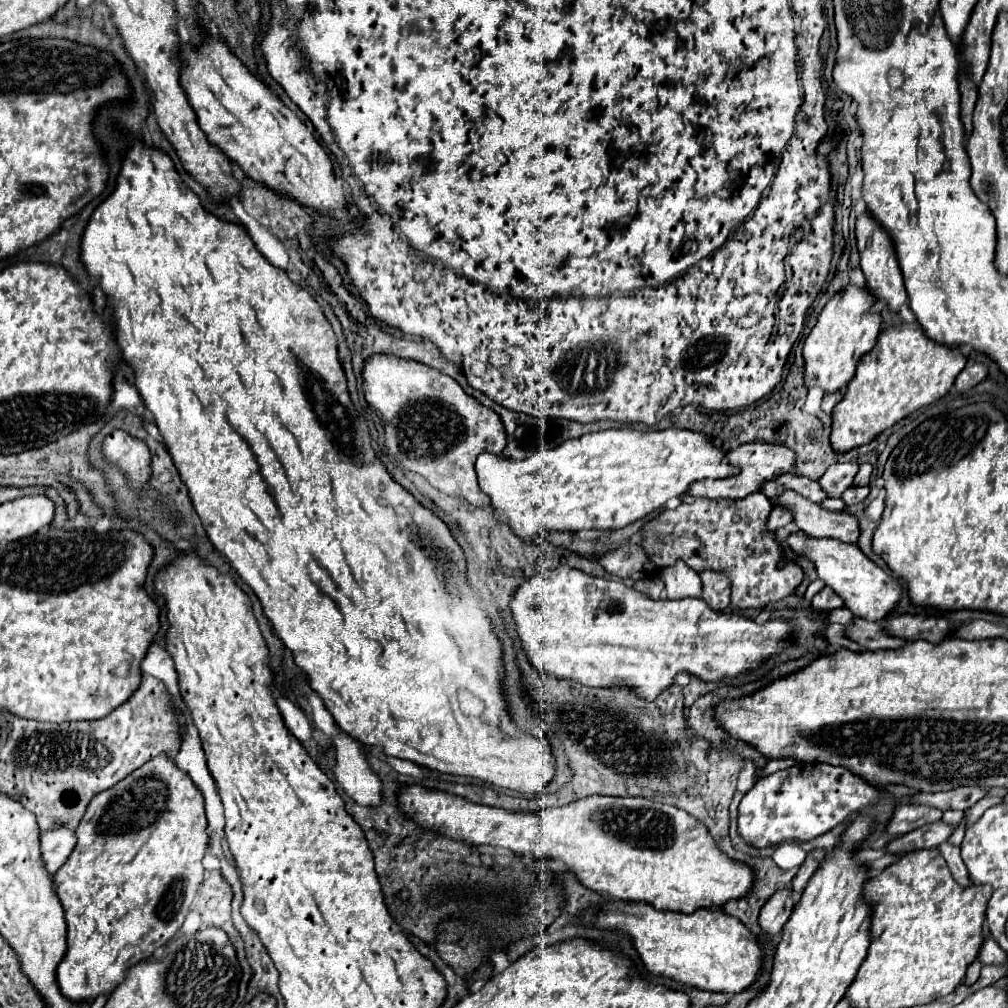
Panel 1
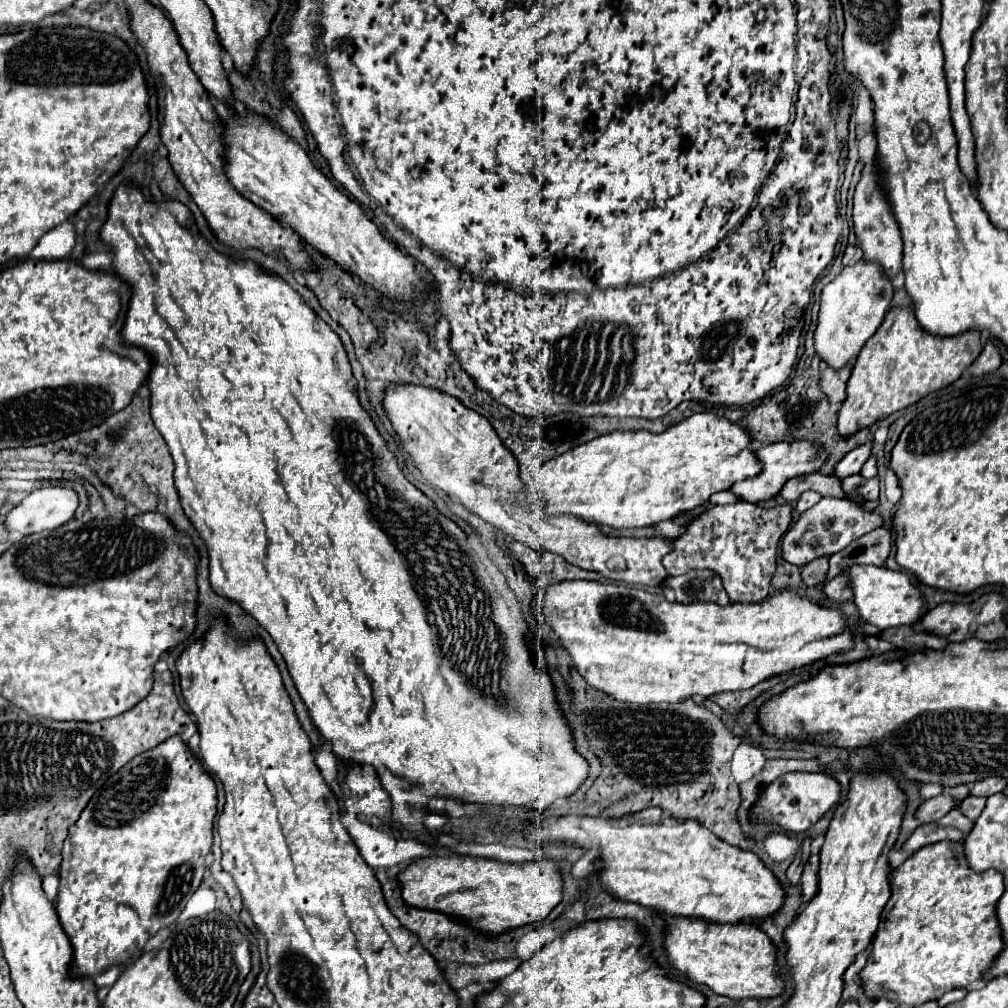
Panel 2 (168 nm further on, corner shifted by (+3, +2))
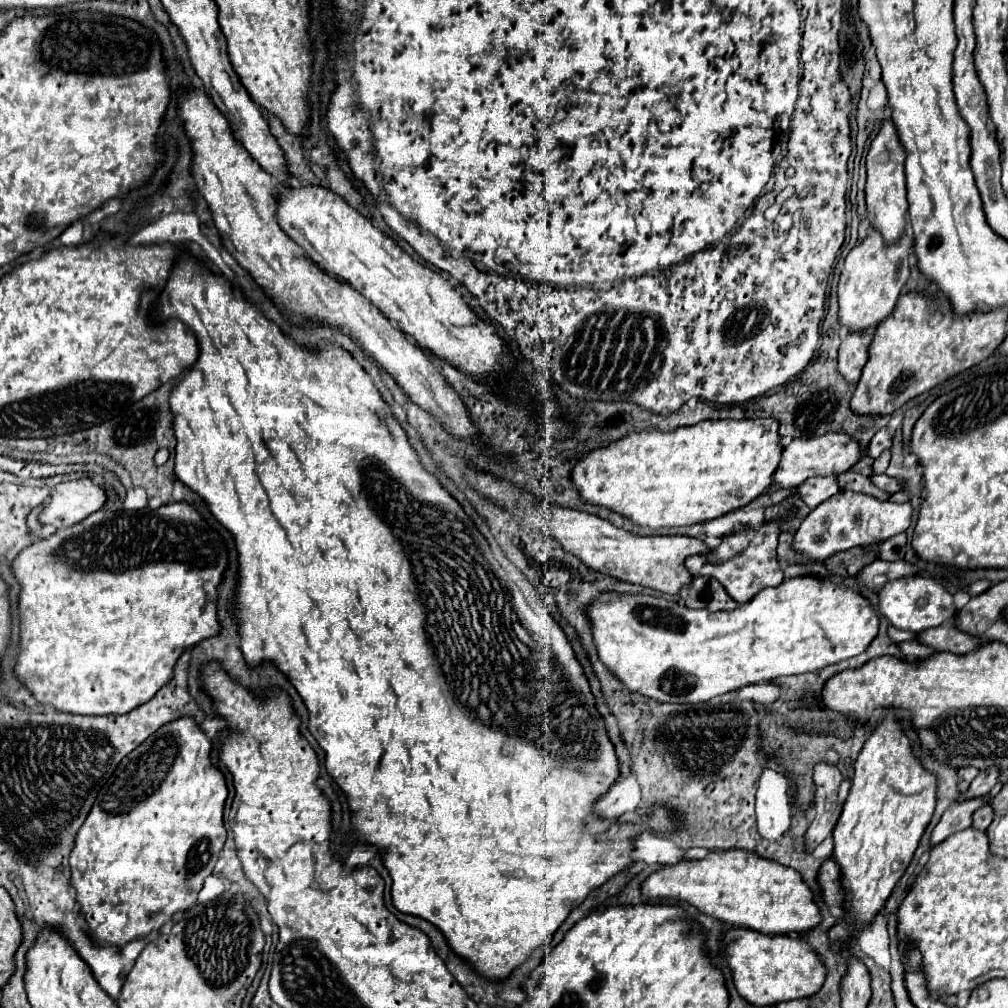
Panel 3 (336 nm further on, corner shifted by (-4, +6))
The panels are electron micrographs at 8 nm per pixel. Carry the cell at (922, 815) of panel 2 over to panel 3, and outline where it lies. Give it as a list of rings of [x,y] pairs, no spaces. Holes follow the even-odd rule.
[[[992,769],[992,771],[980,771],[980,773],[976,775],[976,779],[970,783],[968,793],[966,793],[966,795],[962,793],[958,801],[970,799],[970,797],[980,797],[980,795],[984,797],[984,795],[988,795],[990,789],[998,783],[998,777],[1000,777],[1000,771],[996,771],[996,769]]]

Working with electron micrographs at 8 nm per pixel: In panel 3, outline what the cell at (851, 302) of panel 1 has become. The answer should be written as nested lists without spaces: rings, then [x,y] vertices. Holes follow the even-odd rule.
[[[878,231],[866,235],[856,247],[846,255],[846,263],[838,283],[838,303],[840,303],[840,325],[848,331],[866,331],[882,323],[894,309],[902,287],[908,281],[908,253],[912,239],[902,235],[896,243],[884,243]]]

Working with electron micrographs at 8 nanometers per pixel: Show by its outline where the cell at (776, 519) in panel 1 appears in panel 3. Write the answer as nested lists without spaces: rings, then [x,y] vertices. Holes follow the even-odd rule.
[[[826,475],[826,477],[810,477],[806,479],[800,487],[798,487],[798,495],[802,497],[802,501],[814,509],[818,507],[824,499],[836,495],[840,491],[838,483],[836,483],[836,475]]]

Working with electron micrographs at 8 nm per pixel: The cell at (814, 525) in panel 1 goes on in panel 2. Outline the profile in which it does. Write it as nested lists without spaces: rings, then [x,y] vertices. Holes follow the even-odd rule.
[[[823,497],[813,509],[801,513],[797,523],[791,527],[791,531],[783,537],[781,545],[781,555],[785,561],[793,565],[807,565],[809,561],[823,557],[823,555],[833,555],[837,551],[843,551],[849,543],[855,539],[863,537],[865,533],[881,527],[881,517],[873,511],[863,511],[855,503],[847,499],[833,499],[833,497]]]

